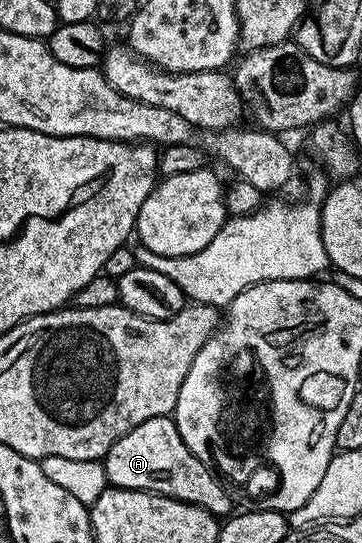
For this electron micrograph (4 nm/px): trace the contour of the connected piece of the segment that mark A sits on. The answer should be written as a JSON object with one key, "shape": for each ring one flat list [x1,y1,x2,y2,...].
{"shape":[[170,415,152,417,144,421,144,425,136,425,136,429,124,433,124,437,117,439,112,449,108,449,104,466,106,482,110,487,167,495,211,511,215,517,231,514,231,492,223,486,219,476,206,464,201,463,192,453,192,449,188,449,188,445,184,445,184,437,180,437,180,429,176,429]]}

